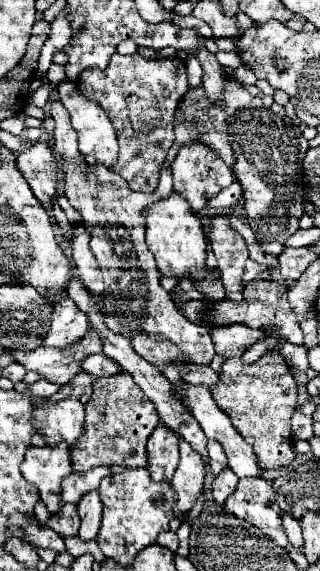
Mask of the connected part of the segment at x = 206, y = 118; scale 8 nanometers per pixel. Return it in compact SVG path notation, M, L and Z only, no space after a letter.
M199 86L199 88L191 88L183 100L179 102L181 112L183 112L183 118L179 118L179 122L175 124L175 142L171 146L171 150L167 152L167 156L175 158L177 154L177 148L181 144L189 144L189 142L205 142L209 144L217 154L221 154L221 158L225 162L229 162L229 166L233 166L233 150L229 148L229 142L227 142L227 118L229 116L223 116L223 100L221 102L209 102L209 98L205 98L205 90Z

